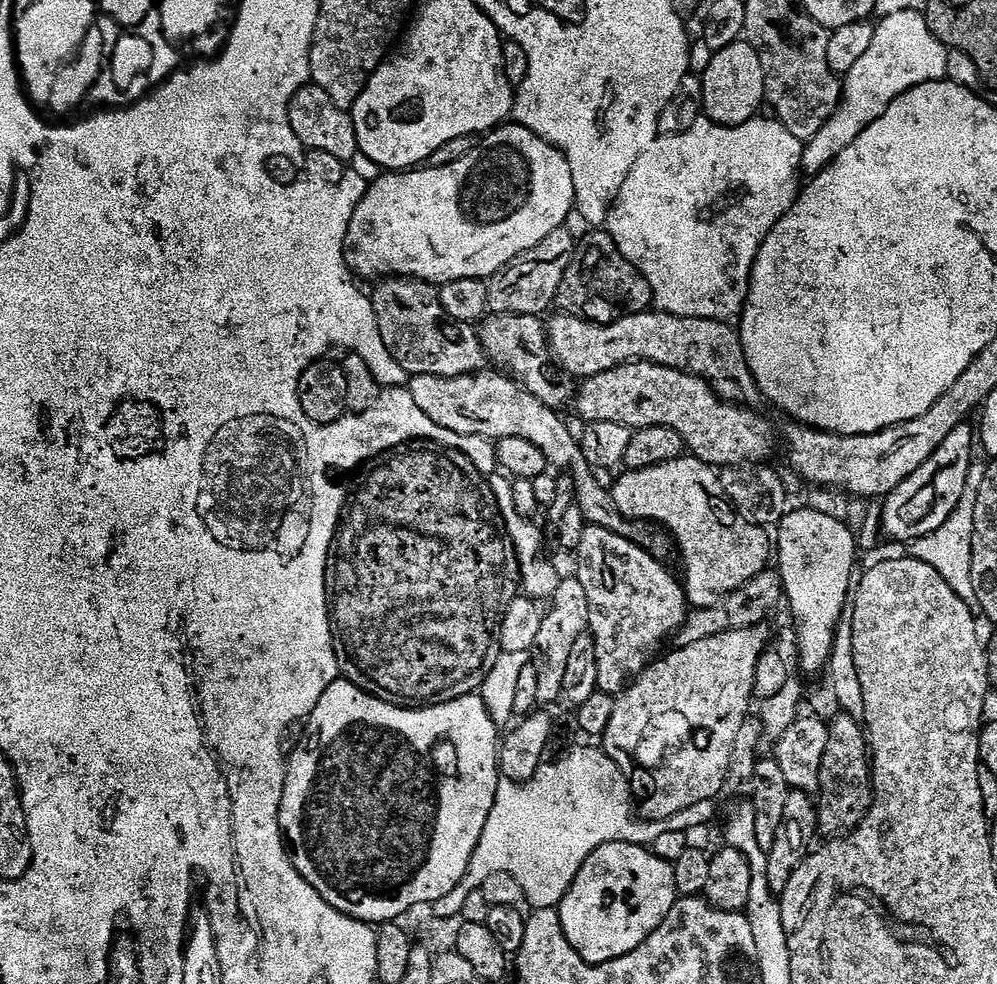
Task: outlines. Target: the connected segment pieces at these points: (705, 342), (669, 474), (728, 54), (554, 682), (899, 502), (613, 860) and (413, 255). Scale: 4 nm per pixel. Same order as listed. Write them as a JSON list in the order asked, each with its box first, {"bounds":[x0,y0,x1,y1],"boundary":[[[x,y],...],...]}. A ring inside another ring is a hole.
[{"bounds":[546,310,762,406],"boundary":[[[649,310],[647,312],[639,312],[633,316],[624,316],[621,320],[615,320],[613,324],[594,324],[590,320],[579,320],[577,316],[570,316],[567,314],[556,314],[556,317],[551,321],[547,321],[546,327],[548,329],[548,346],[552,349],[552,354],[555,363],[563,368],[569,376],[573,378],[587,378],[594,374],[602,374],[606,370],[614,370],[623,364],[631,364],[633,360],[648,360],[651,364],[665,364],[671,368],[677,368],[683,372],[689,372],[692,376],[701,376],[706,383],[715,390],[717,394],[724,400],[728,400],[732,404],[739,404],[741,406],[756,406],[756,403],[761,403],[762,397],[760,395],[760,387],[757,386],[755,378],[752,377],[750,366],[746,362],[746,354],[744,347],[740,341],[739,331],[731,323],[723,320],[711,320],[710,318],[682,318],[674,314],[666,314],[659,310]]]},{"bounds":[610,458,774,608],"boundary":[[[681,458],[667,460],[665,464],[658,466],[628,470],[623,474],[625,476],[610,488],[618,510],[629,520],[645,522],[657,520],[672,531],[673,538],[680,543],[680,556],[684,559],[684,576],[682,575],[684,594],[688,597],[692,608],[714,606],[721,596],[738,590],[746,582],[750,582],[750,578],[754,578],[769,567],[768,555],[773,555],[774,552],[769,533],[767,536],[764,533],[767,531],[761,525],[751,524],[732,507],[724,495],[722,482],[713,465],[703,464],[695,458]]]},{"bounds":[703,38,765,128],"boundary":[[[741,38],[735,40],[730,46],[726,46],[721,52],[712,53],[710,66],[703,69],[704,82],[704,111],[703,115],[715,124],[724,124],[727,128],[733,128],[739,124],[753,119],[756,112],[765,103],[764,75],[762,74],[762,62],[758,62],[758,54],[754,46],[750,46],[747,40]]]},{"bounds":[530,578,588,706],"boundary":[[[575,578],[561,579],[558,590],[553,594],[550,603],[547,605],[542,627],[538,629],[538,638],[534,642],[530,653],[530,663],[534,670],[538,670],[538,705],[548,706],[557,699],[563,697],[562,678],[566,678],[566,665],[570,662],[570,653],[574,647],[574,642],[582,638],[588,632],[588,603],[586,602],[586,590],[582,590],[582,582]]]},{"bounds":[882,422,974,542],"boundary":[[[965,422],[954,426],[954,430],[934,454],[910,478],[906,478],[882,504],[882,532],[892,540],[915,542],[933,536],[956,512],[956,507],[964,501],[968,488],[968,475],[972,472],[972,444],[974,448],[974,428]]]},{"bounds":[558,842,677,964],"boundary":[[[610,842],[598,846],[598,850],[586,858],[582,870],[578,870],[570,890],[558,905],[558,911],[562,930],[576,953],[588,964],[605,964],[642,946],[642,942],[646,942],[646,938],[650,938],[650,934],[662,926],[666,914],[670,914],[677,899],[674,870],[669,861],[658,858],[642,844]]]},{"bounds":[344,122,576,286],"boundary":[[[512,122],[507,126],[500,126],[491,133],[488,145],[477,146],[470,150],[456,162],[446,166],[432,168],[420,166],[415,170],[392,170],[387,174],[380,174],[380,177],[369,186],[364,192],[364,197],[356,204],[356,209],[352,212],[352,217],[346,220],[348,225],[348,243],[344,249],[344,259],[351,271],[357,277],[376,276],[375,278],[407,278],[410,280],[424,280],[428,284],[437,286],[446,282],[458,282],[458,278],[478,278],[488,280],[495,272],[502,271],[506,265],[518,259],[524,252],[528,252],[546,234],[554,230],[565,227],[569,222],[568,215],[573,215],[576,195],[574,194],[574,178],[570,170],[570,162],[554,146],[550,146],[538,134],[526,130],[521,124]],[[528,172],[532,175],[532,193],[528,196]]]}]

